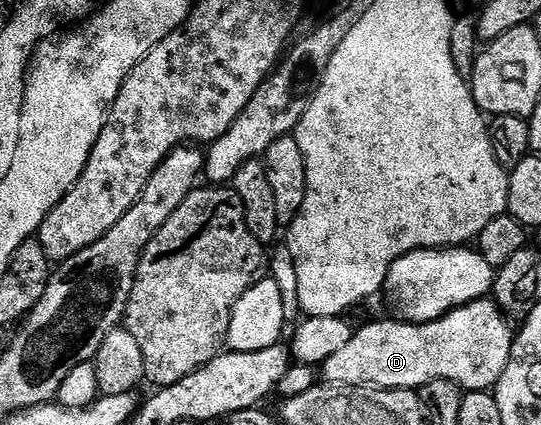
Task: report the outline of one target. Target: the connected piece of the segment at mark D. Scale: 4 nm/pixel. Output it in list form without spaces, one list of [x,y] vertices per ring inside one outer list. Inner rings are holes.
[[[489,297],[478,298],[474,302],[469,302],[466,306],[457,306],[454,310],[449,312],[442,318],[438,318],[435,322],[420,322],[413,323],[405,320],[393,320],[394,322],[370,322],[367,326],[358,326],[354,331],[352,340],[348,340],[348,344],[344,344],[344,348],[340,348],[340,352],[334,353],[329,360],[324,363],[324,378],[327,383],[341,384],[343,386],[373,386],[380,390],[413,390],[417,391],[424,384],[428,384],[432,380],[440,380],[447,378],[453,382],[458,383],[463,391],[469,392],[472,390],[489,391],[491,388],[497,386],[500,376],[504,372],[504,368],[510,359],[512,352],[512,344],[514,343],[514,334],[510,326],[506,323],[507,315],[504,313],[501,306],[497,302],[491,300]]]

